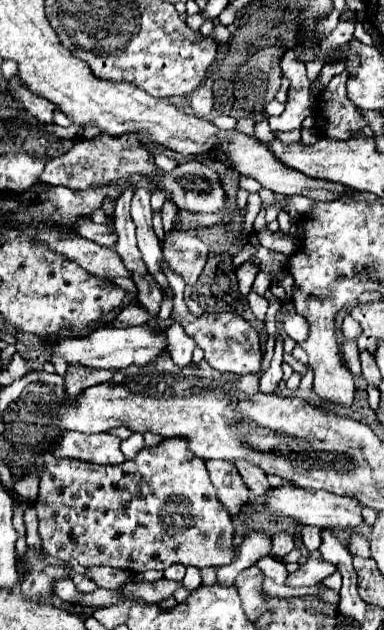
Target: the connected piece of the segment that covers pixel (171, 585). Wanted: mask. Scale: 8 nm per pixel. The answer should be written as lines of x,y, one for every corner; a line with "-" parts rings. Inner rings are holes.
158,580
154,584
150,582
130,582
124,586
124,600
136,600
136,598
142,598
150,604
158,604
166,598
170,598
178,588
182,586
182,582
174,582
174,580

